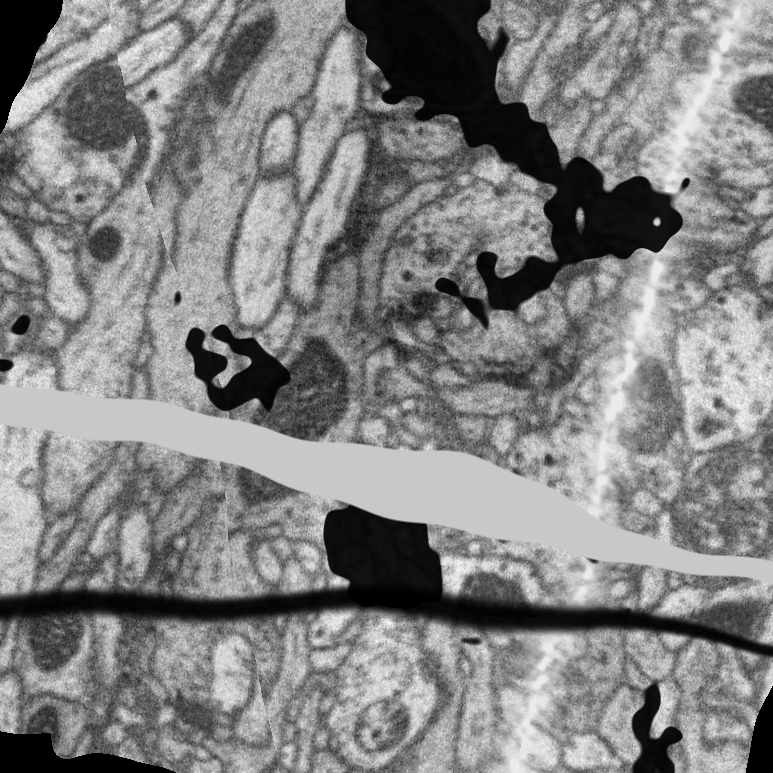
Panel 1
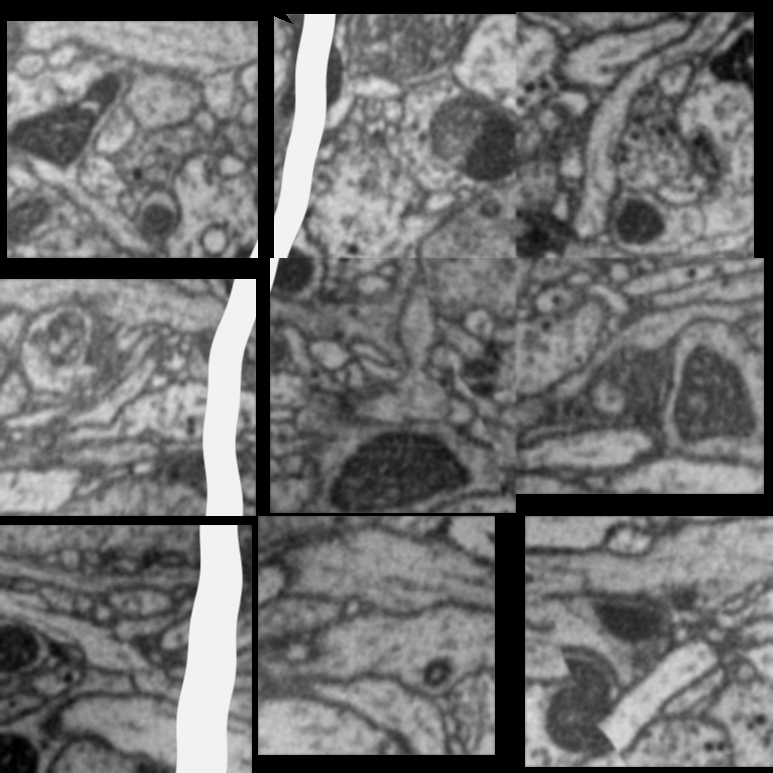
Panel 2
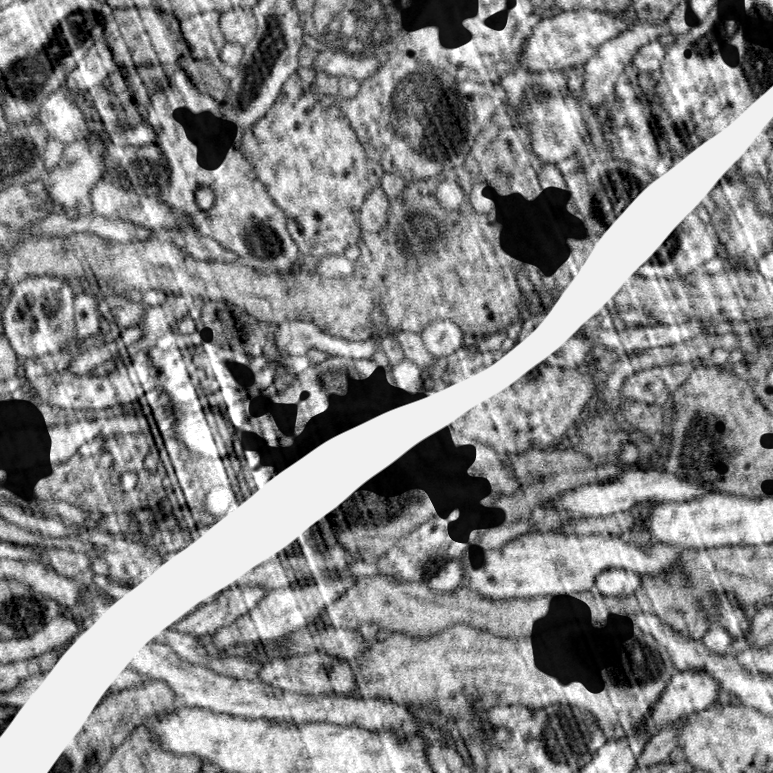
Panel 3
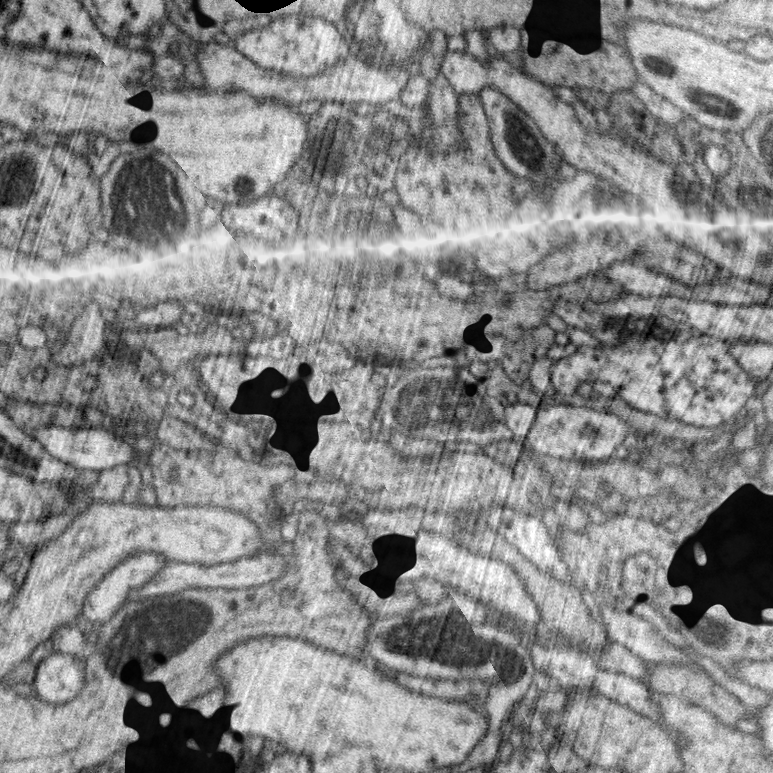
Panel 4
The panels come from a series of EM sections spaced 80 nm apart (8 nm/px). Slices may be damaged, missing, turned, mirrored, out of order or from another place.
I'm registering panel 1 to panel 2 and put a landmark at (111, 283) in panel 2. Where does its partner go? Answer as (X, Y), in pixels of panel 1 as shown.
(447, 681)

